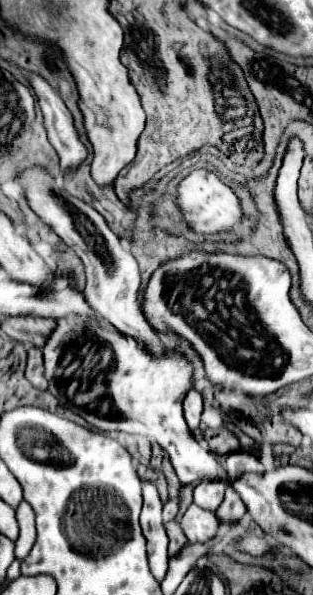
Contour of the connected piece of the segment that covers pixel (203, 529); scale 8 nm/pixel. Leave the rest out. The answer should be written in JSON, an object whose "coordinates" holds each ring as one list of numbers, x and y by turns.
{"coordinates":[[195,503,189,505,189,509,185,511,185,515,181,519,183,533,191,543,207,543,209,539,213,539,217,535,221,525,223,525,223,521,213,511,201,509]]}

